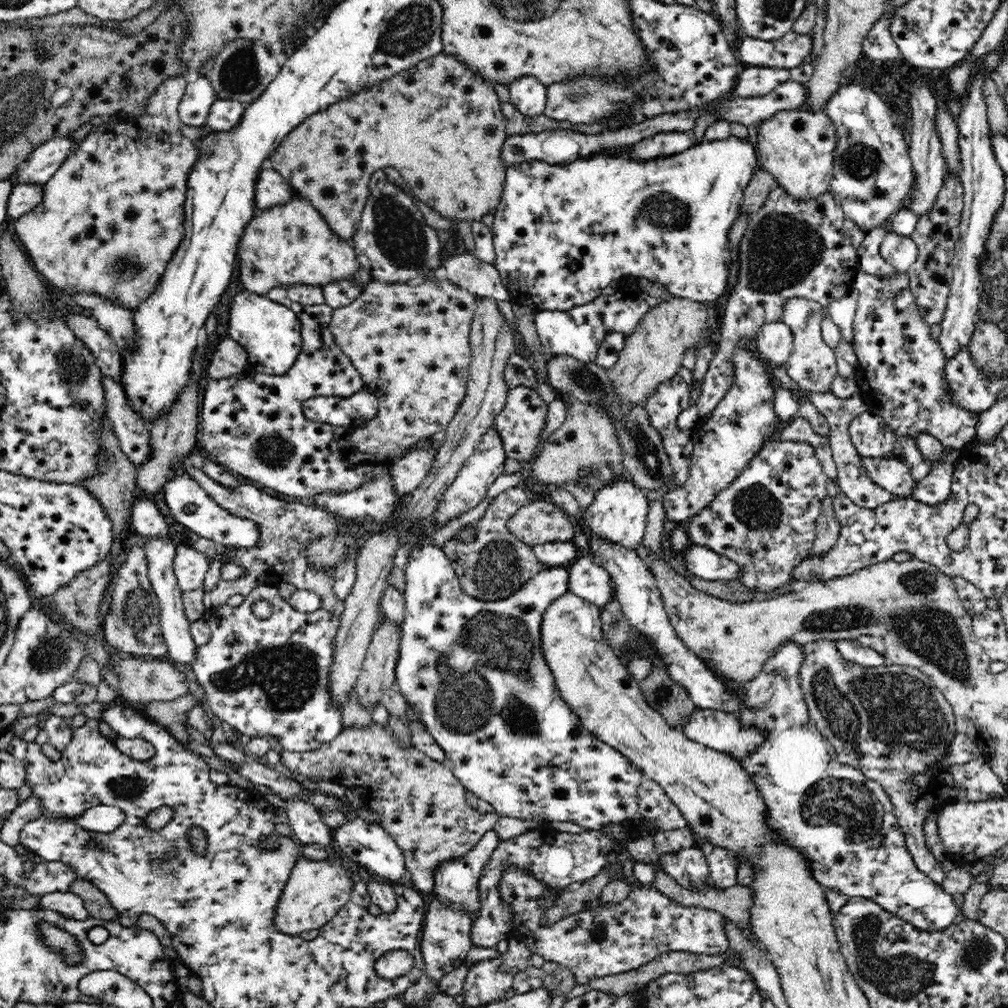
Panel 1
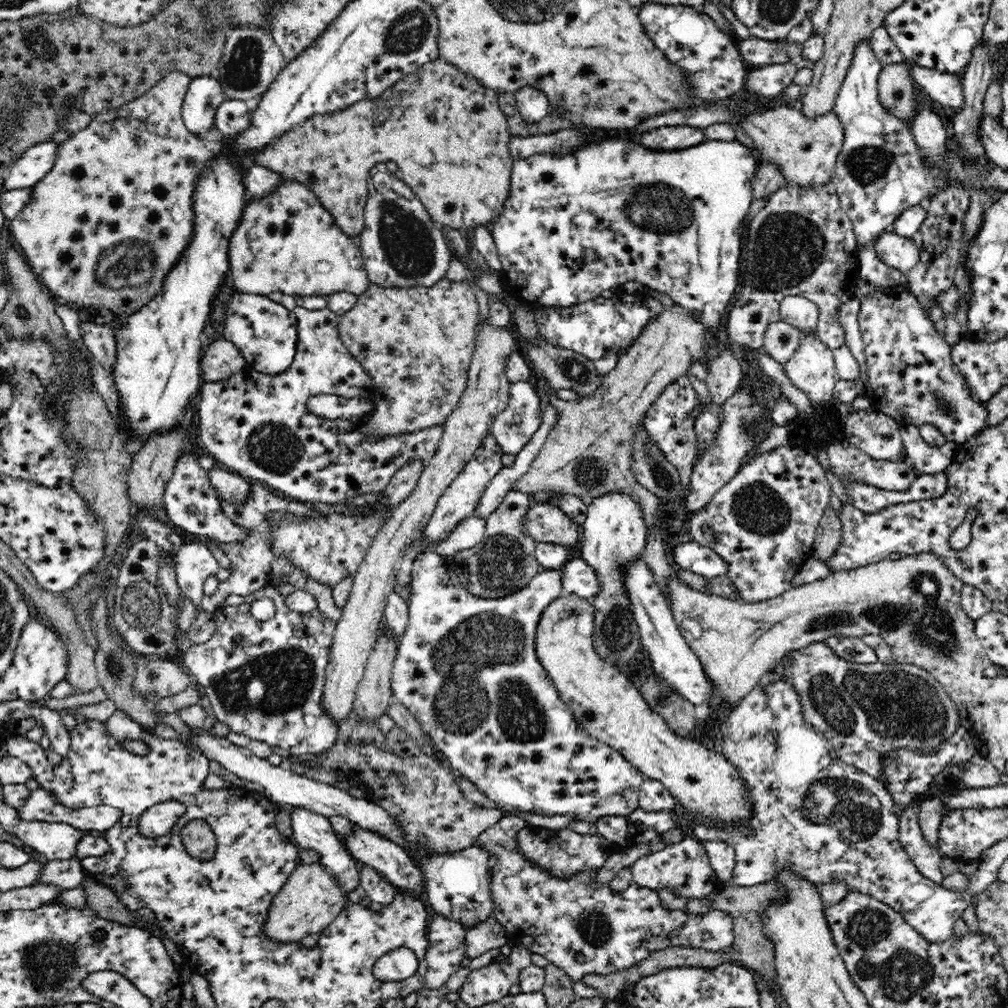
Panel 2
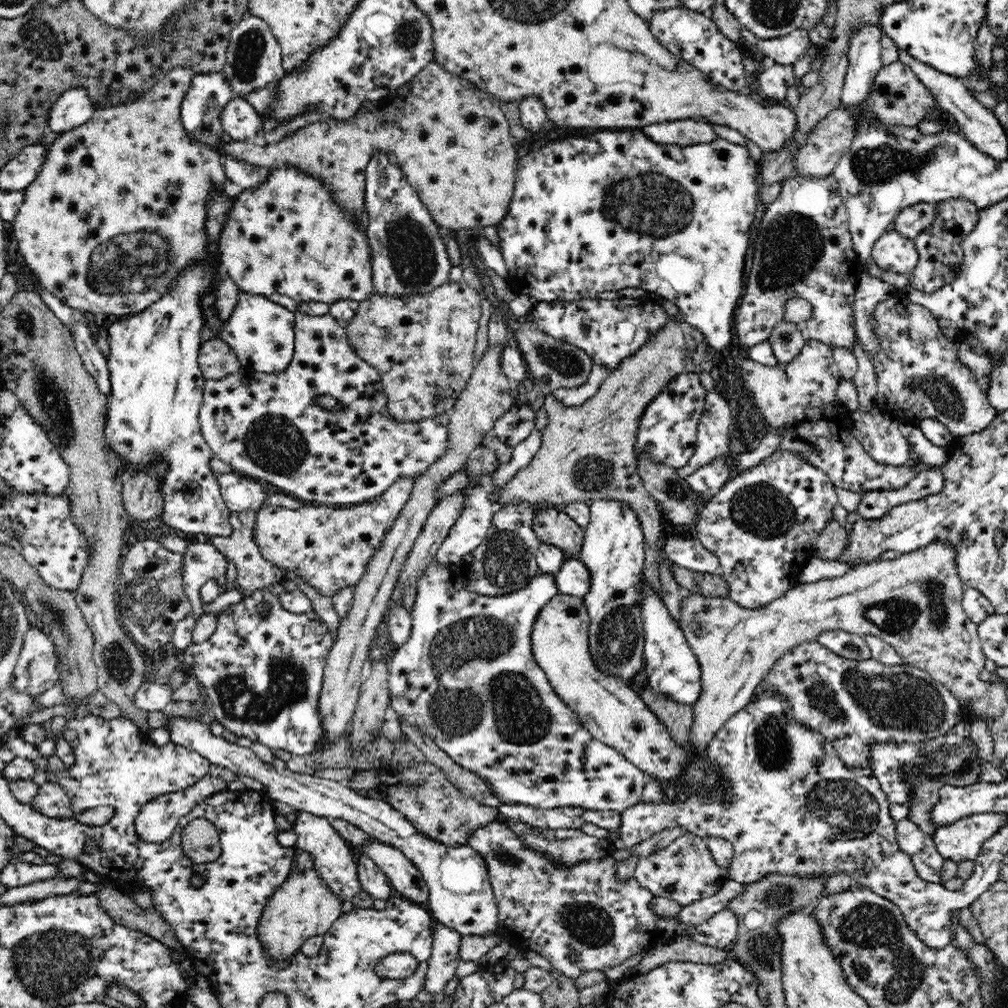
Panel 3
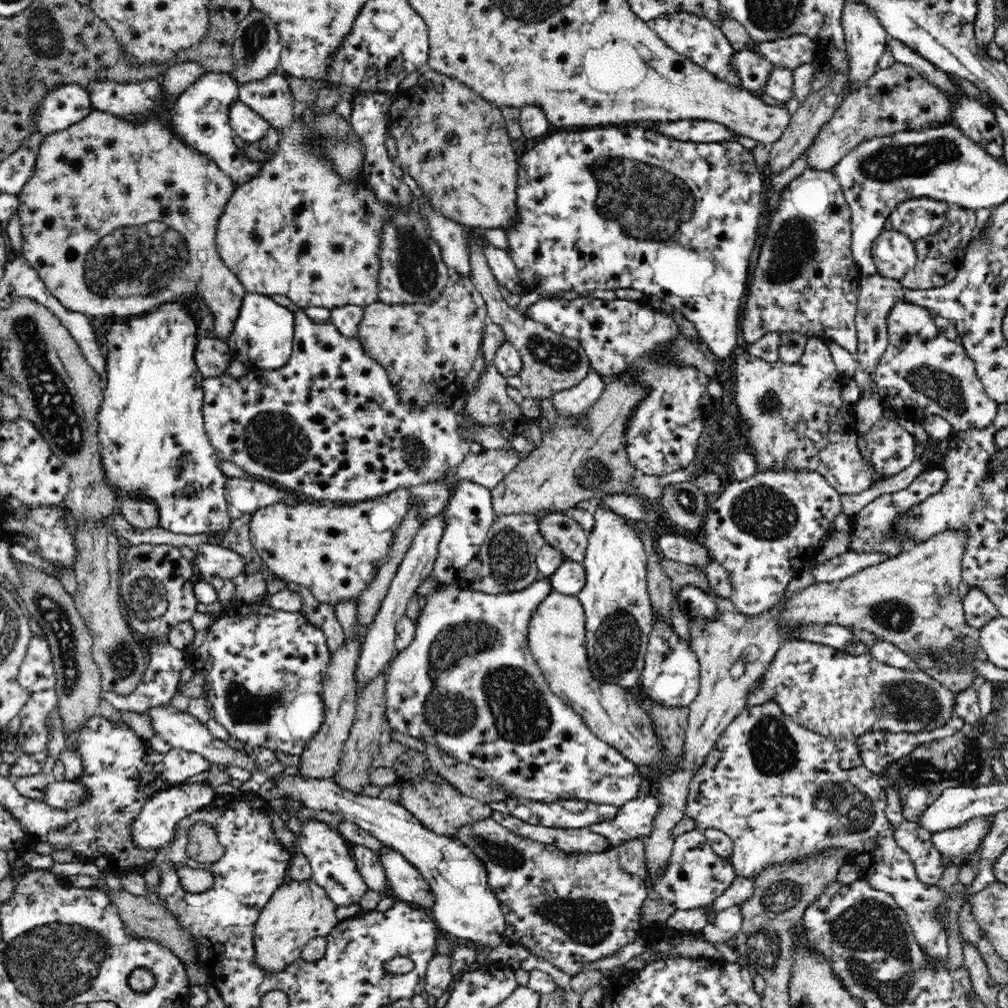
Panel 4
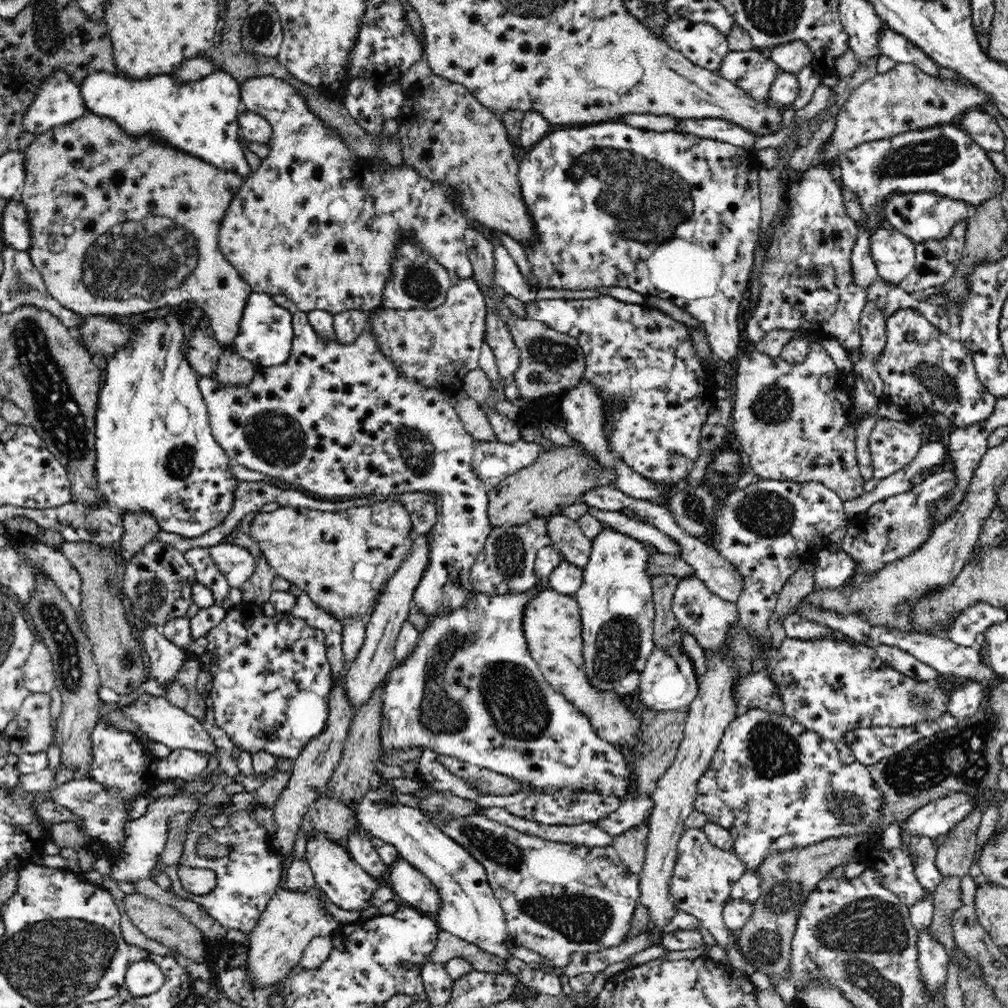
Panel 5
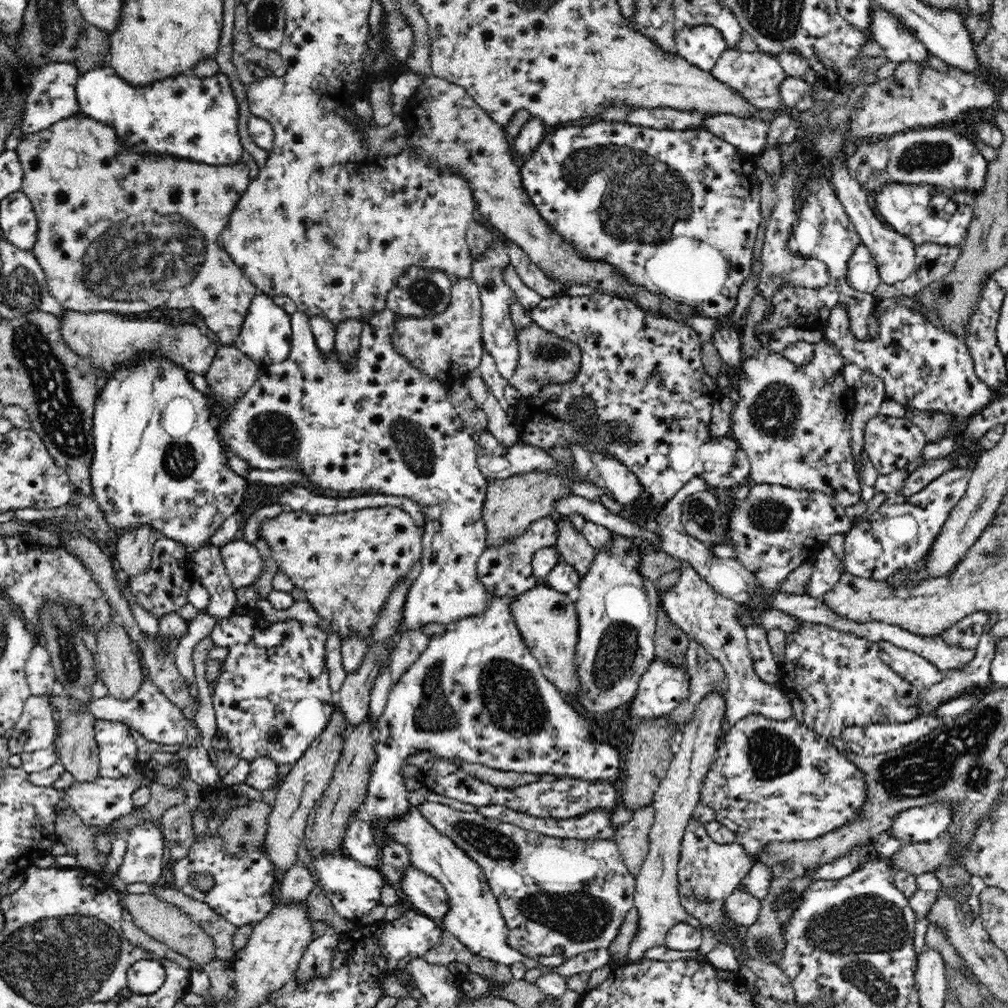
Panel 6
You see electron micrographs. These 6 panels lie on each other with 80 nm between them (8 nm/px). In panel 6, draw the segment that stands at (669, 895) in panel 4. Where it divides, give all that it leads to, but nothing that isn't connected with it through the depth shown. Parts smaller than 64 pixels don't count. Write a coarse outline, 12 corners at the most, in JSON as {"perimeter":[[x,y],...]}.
{"perimeter":[[690,819],[678,868],[680,903],[720,935],[705,958],[738,971],[725,942],[725,900],[754,860]]}

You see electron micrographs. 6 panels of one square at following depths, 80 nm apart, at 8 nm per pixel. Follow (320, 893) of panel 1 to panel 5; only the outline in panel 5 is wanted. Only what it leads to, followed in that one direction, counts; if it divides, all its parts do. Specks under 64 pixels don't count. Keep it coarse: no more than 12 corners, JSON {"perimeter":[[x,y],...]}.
{"perimeter":[[279,888],[247,942],[253,986],[282,982],[338,922],[315,888]]}

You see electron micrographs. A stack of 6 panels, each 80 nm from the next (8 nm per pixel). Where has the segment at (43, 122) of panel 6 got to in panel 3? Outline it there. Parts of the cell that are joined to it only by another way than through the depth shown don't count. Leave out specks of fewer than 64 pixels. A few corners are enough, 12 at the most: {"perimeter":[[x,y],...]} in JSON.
{"perimeter":[[86,89],[65,90],[50,109],[49,128],[67,133],[95,109]]}

